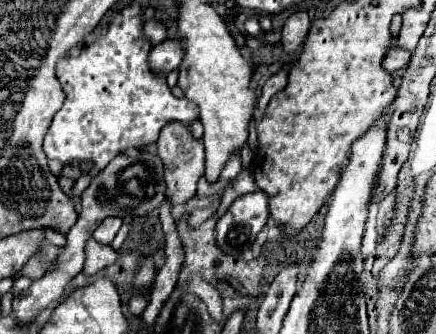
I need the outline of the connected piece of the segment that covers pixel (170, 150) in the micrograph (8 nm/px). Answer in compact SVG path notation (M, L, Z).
M170 123L166 125L166 129L162 129L156 149L164 165L164 181L166 181L164 197L170 201L170 207L184 205L188 199L196 195L196 183L204 175L204 145L200 139L194 139L186 127Z

